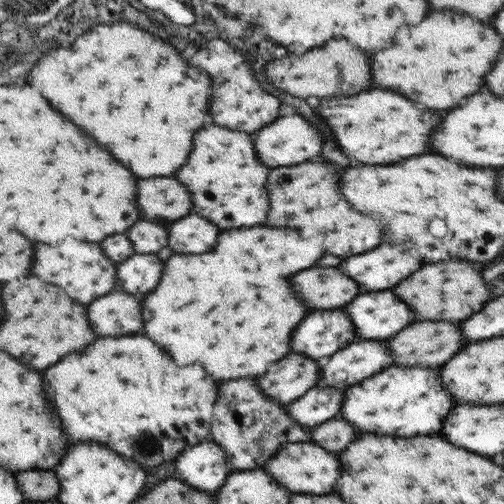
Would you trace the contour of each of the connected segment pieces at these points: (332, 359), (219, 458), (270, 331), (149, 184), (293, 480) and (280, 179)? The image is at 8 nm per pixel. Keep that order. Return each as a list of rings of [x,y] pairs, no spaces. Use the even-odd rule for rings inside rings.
[[[374,339],[356,340],[332,356],[318,359],[320,380],[317,384],[337,390],[350,388],[365,378],[391,367],[394,357],[386,341]]]
[[[213,440],[203,441],[183,451],[175,459],[182,481],[202,491],[214,493],[236,470],[228,463],[227,453]]]
[[[216,251],[173,254],[164,262],[164,274],[158,280],[158,286],[142,297],[142,300],[146,300],[144,334],[168,352],[182,350],[186,356],[190,352],[192,364],[198,364],[202,368],[206,366],[206,372],[210,372],[218,380],[262,375],[270,366],[291,353],[289,347],[294,328],[300,324],[300,318],[307,318],[311,313],[294,294],[290,276],[276,280],[276,284],[280,286],[266,286],[266,282],[264,286],[250,284],[250,274],[246,270],[230,270]]]
[[[172,176],[146,178],[138,184],[140,220],[172,222],[190,214],[192,193]]]
[[[294,442],[279,446],[279,452],[262,464],[262,469],[270,473],[278,483],[290,489],[292,494],[322,495],[332,492],[336,480],[342,476],[342,463],[339,453],[329,452],[320,445],[310,442]]]
[[[321,159],[304,161],[303,163],[289,166],[272,168],[268,174],[266,189],[270,197],[270,212],[268,220],[264,225],[280,228],[300,228],[304,236],[308,232],[324,232],[324,248],[328,250],[326,254],[333,254],[346,258],[359,255],[370,249],[376,248],[382,242],[382,218],[370,216],[370,214],[360,214],[352,204],[338,194],[340,186],[340,174],[343,168],[332,167],[331,163]]]

